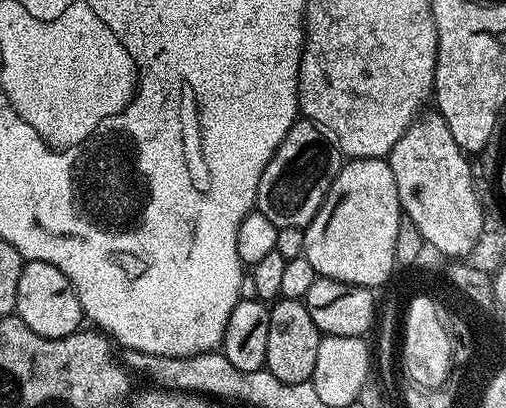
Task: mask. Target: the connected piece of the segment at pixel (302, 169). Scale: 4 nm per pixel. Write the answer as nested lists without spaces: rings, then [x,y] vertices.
[[[308,119],[293,122],[283,143],[273,153],[257,188],[256,212],[267,215],[277,229],[305,226],[313,222],[327,191],[333,186],[343,164],[343,154],[320,125]]]

